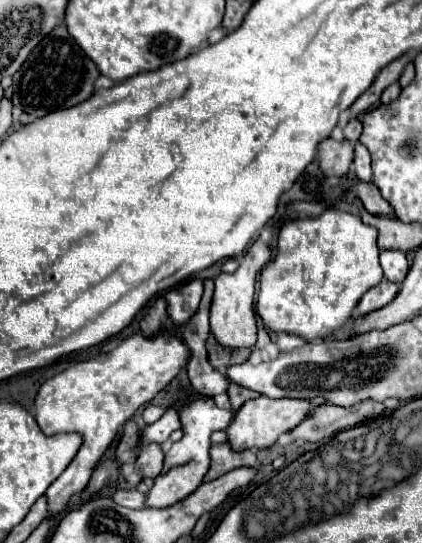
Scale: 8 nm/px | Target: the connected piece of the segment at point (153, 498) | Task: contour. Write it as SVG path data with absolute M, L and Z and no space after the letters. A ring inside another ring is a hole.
M195 399L191 403L187 403L181 409L181 423L183 423L183 439L173 443L173 447L169 449L169 453L165 455L165 465L161 475L155 479L153 489L147 493L147 507L169 507L173 503L179 503L181 499L185 499L187 495L191 495L201 483L203 477L209 469L211 457L209 457L209 447L211 447L211 433L219 431L219 429L227 429L227 425L231 423L233 413L219 409L215 405L215 401L205 401L205 399Z

